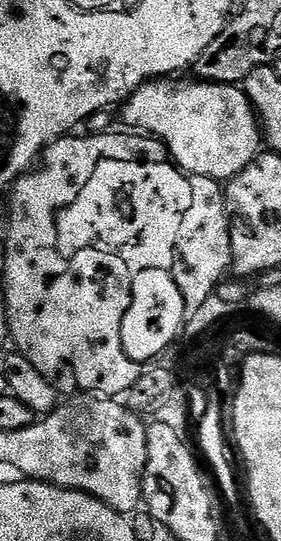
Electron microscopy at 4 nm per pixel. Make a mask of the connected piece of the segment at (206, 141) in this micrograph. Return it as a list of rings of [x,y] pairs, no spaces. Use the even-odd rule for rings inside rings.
[[[182,78],[153,79],[141,85],[123,105],[124,116],[133,124],[133,129],[144,132],[152,128],[158,134],[168,136],[168,140],[172,140],[172,148],[176,148],[176,156],[180,156],[188,168],[196,168],[196,175],[208,172],[208,176],[214,178],[227,178],[228,172],[237,172],[240,164],[246,164],[248,156],[256,152],[258,126],[252,125],[253,105],[245,89],[235,83],[215,83],[201,78],[178,79]]]

